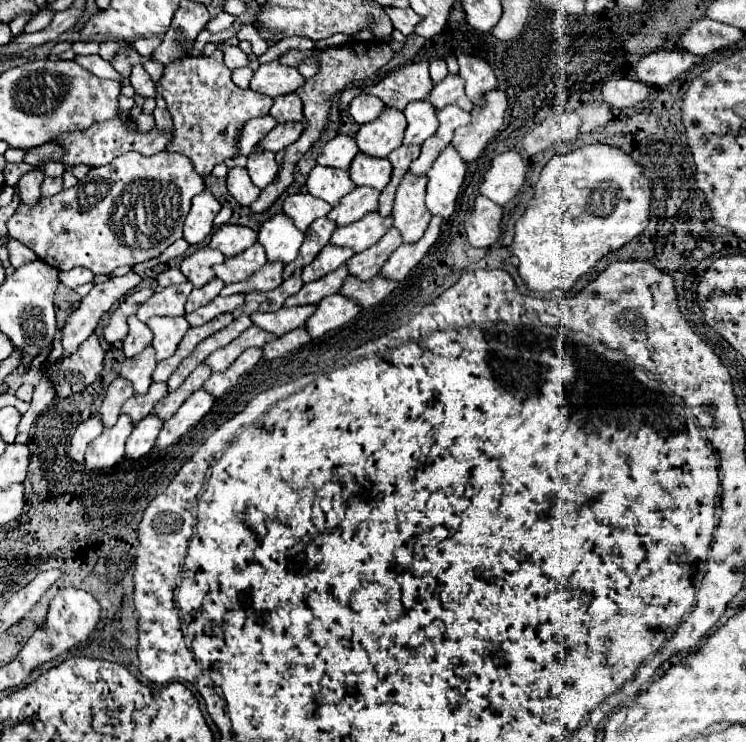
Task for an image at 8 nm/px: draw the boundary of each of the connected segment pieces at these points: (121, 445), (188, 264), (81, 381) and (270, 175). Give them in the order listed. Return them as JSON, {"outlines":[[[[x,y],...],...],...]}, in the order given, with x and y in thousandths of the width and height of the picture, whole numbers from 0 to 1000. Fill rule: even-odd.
{"outlines":[[[[162,557],[160,567],[149,578],[141,578],[117,602],[114,613],[117,632],[143,632],[160,624],[168,613],[168,594],[176,581],[178,581],[176,562],[170,562],[170,557]]],[[[267,333],[240,354],[240,363],[261,387],[272,387],[277,379],[283,379],[288,373],[286,357],[299,354],[299,352],[302,352],[302,346],[296,338],[280,336],[280,333]]],[[[125,449],[103,476],[95,481],[71,489],[66,495],[66,508],[76,519],[76,535],[92,535],[122,519],[138,497],[141,473],[133,465],[130,451]]],[[[342,195],[331,214],[334,214],[331,217],[331,230],[334,230],[334,236],[336,236],[336,241],[345,252],[353,255],[355,249],[361,249],[369,241],[369,236],[371,236],[369,206],[347,201],[347,195]]]]}

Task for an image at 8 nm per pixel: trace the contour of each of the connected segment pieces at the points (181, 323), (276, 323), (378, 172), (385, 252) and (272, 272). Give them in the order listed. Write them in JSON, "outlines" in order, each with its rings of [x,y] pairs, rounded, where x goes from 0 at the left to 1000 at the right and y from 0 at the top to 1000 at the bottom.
{"outlines":[[[[248,425],[240,427],[202,427],[197,433],[200,443],[205,446],[205,468],[210,473],[210,487],[218,487],[229,481],[237,473],[237,465],[243,462],[245,451],[256,441]]],[[[409,411],[409,414],[377,414],[374,419],[358,419],[358,422],[339,422],[336,430],[350,443],[377,454],[395,441],[406,441],[412,430],[422,422],[425,411]]],[[[479,206],[476,217],[471,220],[471,241],[476,249],[495,249],[500,255],[516,255],[516,249],[524,244],[524,220],[521,214],[505,214],[492,212],[489,206]]],[[[527,306],[524,311],[519,311],[508,327],[497,330],[495,336],[489,336],[487,341],[476,341],[468,352],[465,352],[465,360],[468,360],[468,368],[492,379],[497,373],[503,373],[513,354],[521,349],[521,344],[540,327],[540,319],[538,314]]],[[[377,352],[355,354],[345,368],[339,368],[334,376],[312,384],[302,384],[294,395],[296,400],[315,398],[315,395],[334,395],[334,392],[363,392],[379,379],[379,363],[382,357]]]]}

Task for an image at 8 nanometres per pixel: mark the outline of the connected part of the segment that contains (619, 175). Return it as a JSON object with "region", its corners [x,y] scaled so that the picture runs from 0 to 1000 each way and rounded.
{"region":[[[784,195],[765,206],[741,209],[723,236],[706,284],[690,301],[690,319],[685,327],[685,341],[696,349],[693,363],[706,389],[720,395],[763,392],[806,346],[851,322],[870,301],[870,247],[873,244],[862,239],[862,228],[840,206],[816,195]]]}

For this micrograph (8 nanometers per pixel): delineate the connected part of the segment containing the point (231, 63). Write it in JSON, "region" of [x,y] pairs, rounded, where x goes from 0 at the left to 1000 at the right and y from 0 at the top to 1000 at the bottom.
{"region":[[[299,63],[299,74],[302,74],[302,88],[307,93],[315,93],[315,90],[328,90],[334,82],[331,82],[331,74],[320,66],[320,63]]]}

